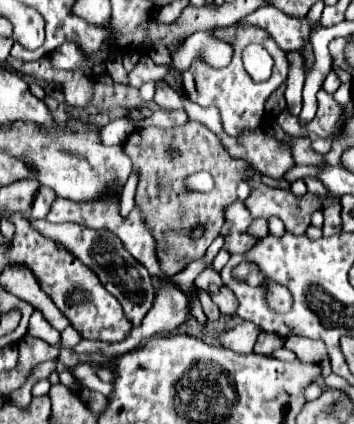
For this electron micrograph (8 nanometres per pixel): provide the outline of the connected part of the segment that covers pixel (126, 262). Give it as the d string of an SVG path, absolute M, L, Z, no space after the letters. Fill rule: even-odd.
M32 221L32 227L36 227L38 231L42 231L44 237L56 239L58 243L62 243L68 251L72 251L82 263L86 263L86 267L90 267L98 279L102 281L102 285L120 301L124 315L138 325L142 321L142 317L148 313L148 309L152 307L152 281L150 281L150 273L146 271L146 267L142 267L124 247L122 241L110 231L110 229L88 229L88 227L78 227L76 223L64 223L64 225L56 225L50 221Z

